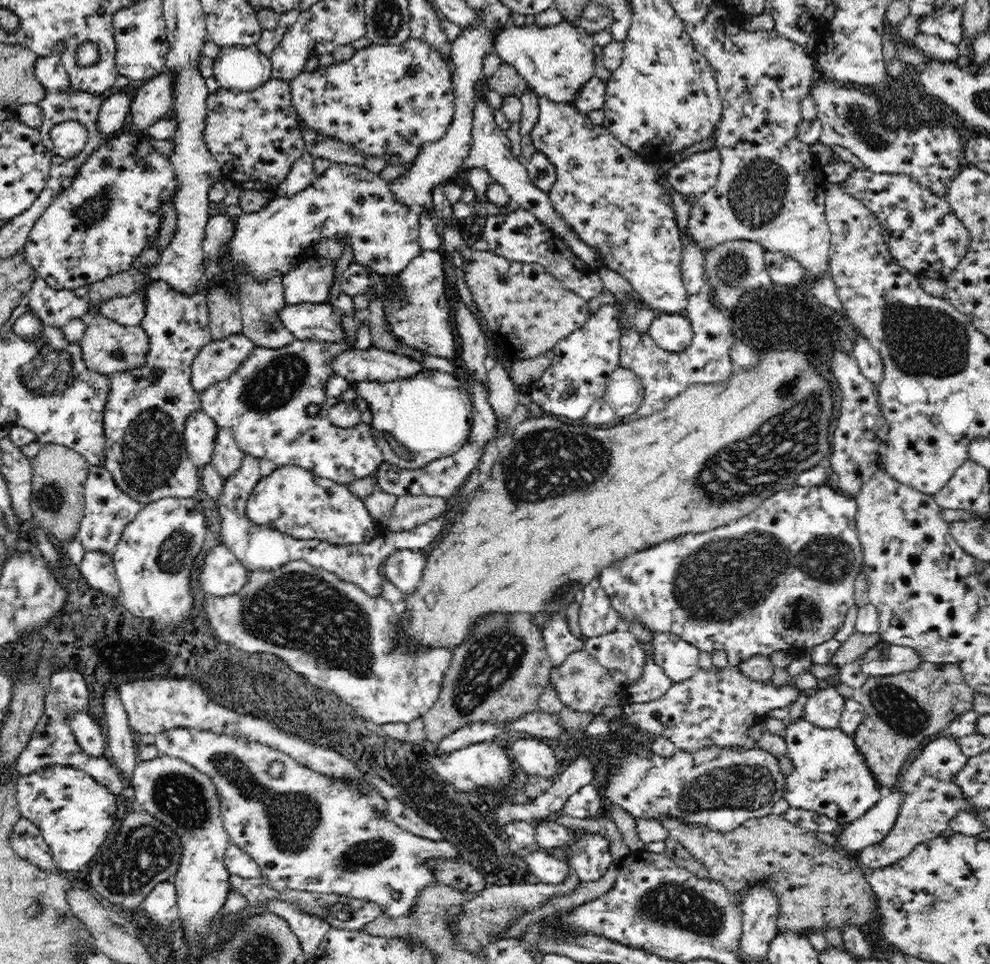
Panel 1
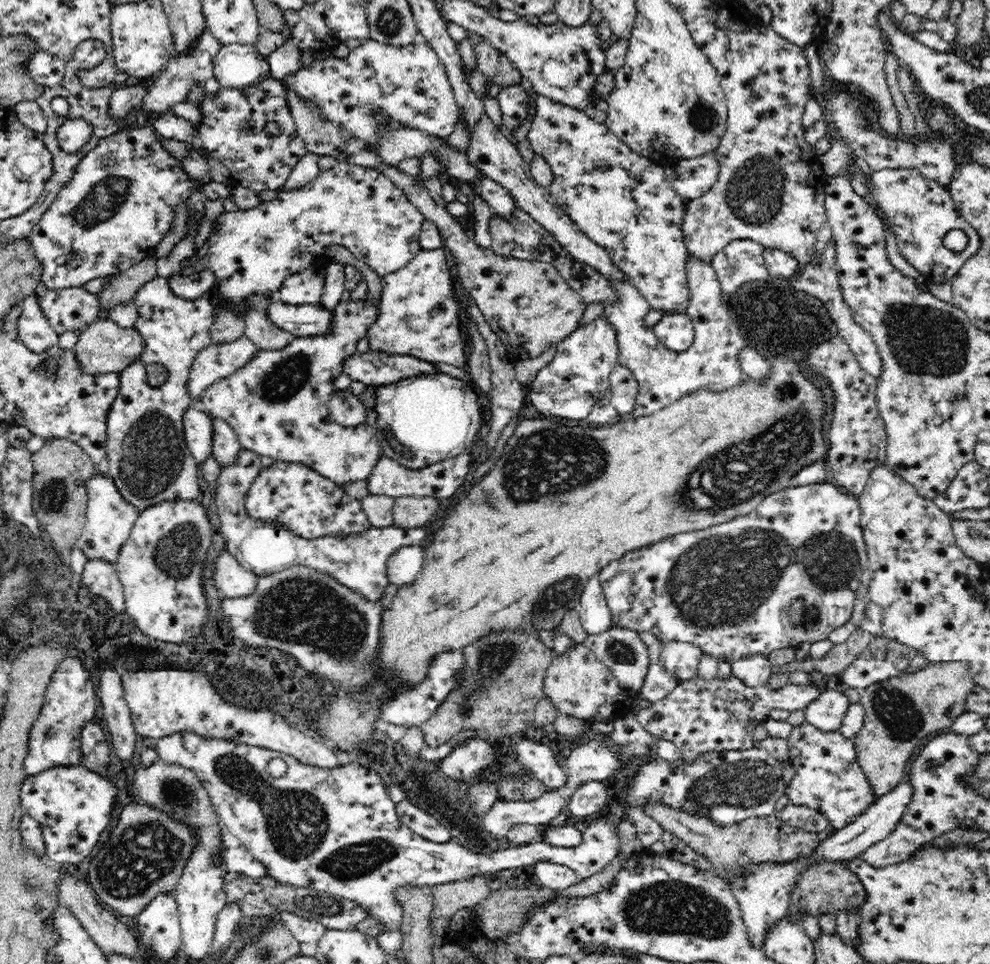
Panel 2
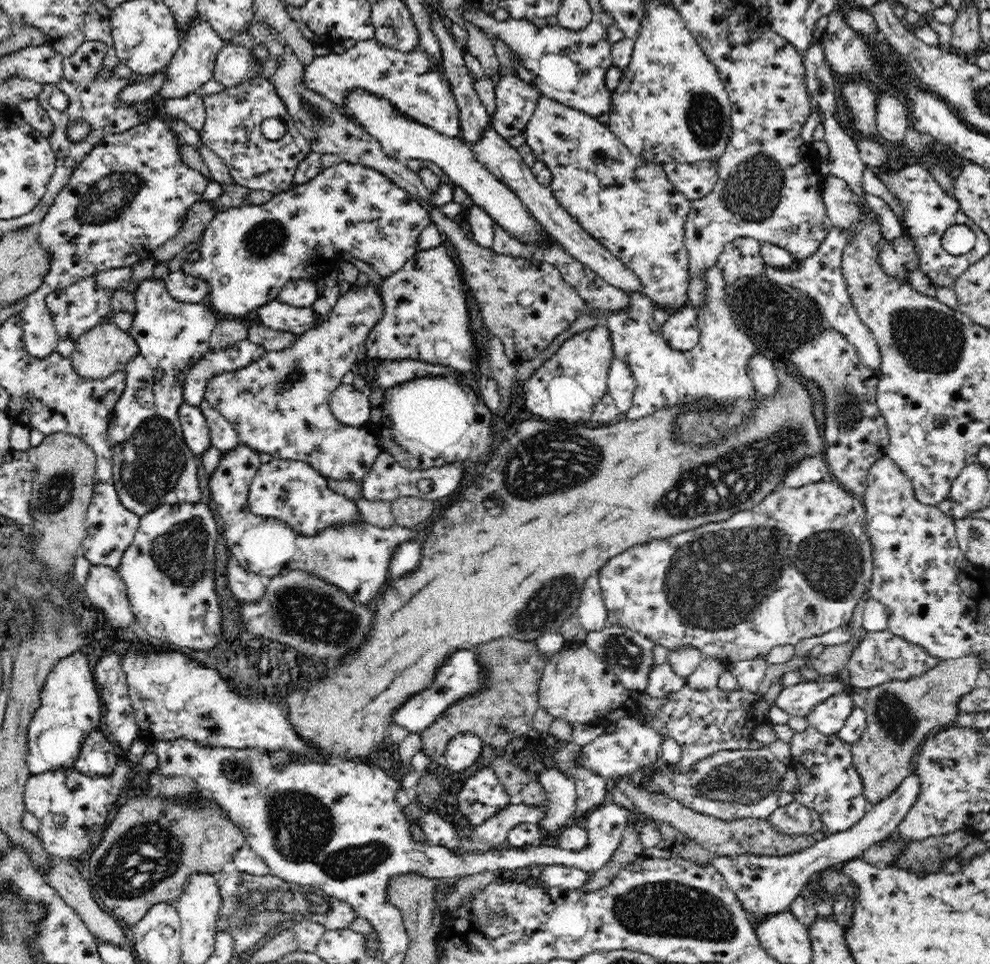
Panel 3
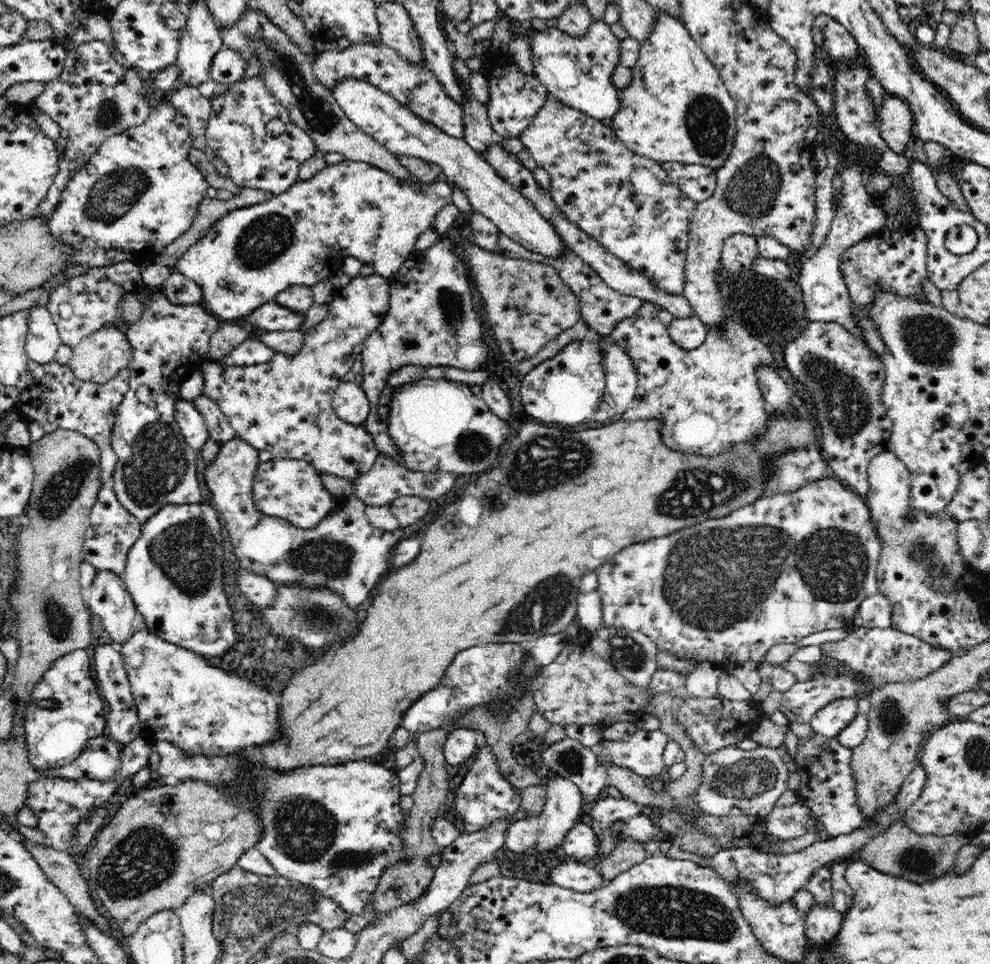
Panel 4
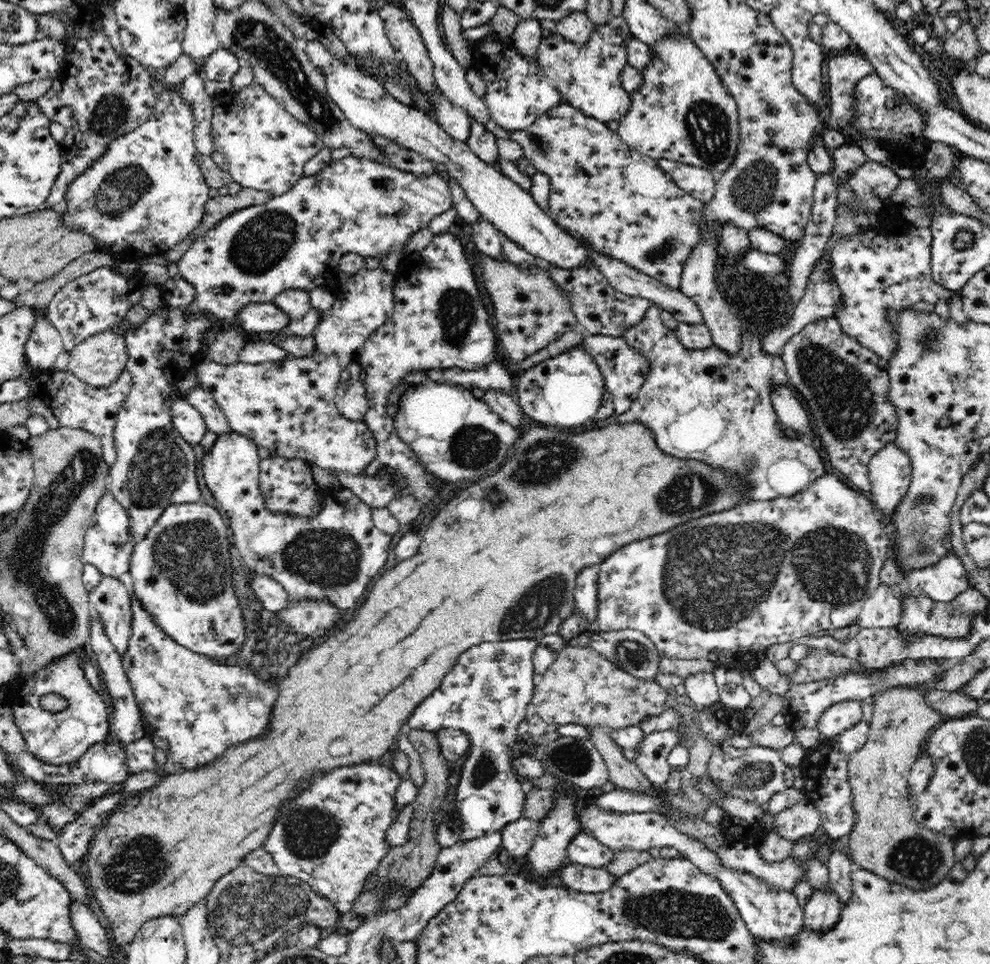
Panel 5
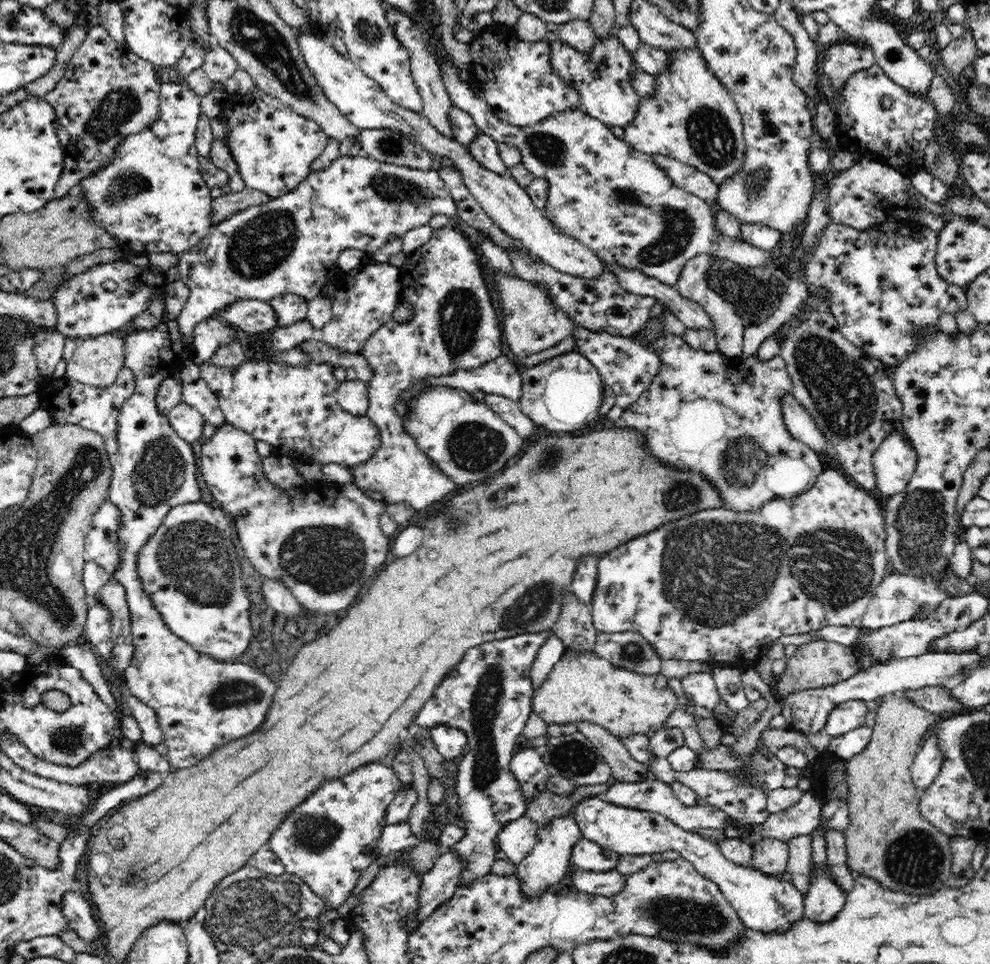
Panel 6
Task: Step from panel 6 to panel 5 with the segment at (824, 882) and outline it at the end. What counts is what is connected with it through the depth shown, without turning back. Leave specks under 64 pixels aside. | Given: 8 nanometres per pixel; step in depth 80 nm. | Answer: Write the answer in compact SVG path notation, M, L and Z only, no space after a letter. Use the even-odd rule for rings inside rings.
M813 894L811 902L803 909L804 929L816 935L830 933L836 930L842 910L834 894Z

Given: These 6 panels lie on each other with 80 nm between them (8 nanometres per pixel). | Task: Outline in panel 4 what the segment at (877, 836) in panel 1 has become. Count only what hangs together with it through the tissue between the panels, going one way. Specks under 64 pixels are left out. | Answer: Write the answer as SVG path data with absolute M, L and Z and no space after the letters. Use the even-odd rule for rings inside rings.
M920 764L914 767L914 770L904 779L900 790L896 796L890 800L890 804L878 808L874 814L865 816L864 822L854 828L852 832L830 836L830 838L816 841L810 846L802 848L796 852L788 853L770 853L760 852L748 848L730 849L718 851L710 858L702 858L690 852L682 852L676 846L671 846L665 856L672 859L684 859L696 863L698 866L708 866L719 872L724 879L734 888L738 897L740 894L749 894L755 896L766 905L773 908L780 908L784 904L790 904L800 890L807 888L810 877L816 872L816 869L829 867L838 863L853 860L858 857L863 848L871 843L875 836L891 829L896 823L899 823L905 817L906 811L916 802L924 786L924 769Z

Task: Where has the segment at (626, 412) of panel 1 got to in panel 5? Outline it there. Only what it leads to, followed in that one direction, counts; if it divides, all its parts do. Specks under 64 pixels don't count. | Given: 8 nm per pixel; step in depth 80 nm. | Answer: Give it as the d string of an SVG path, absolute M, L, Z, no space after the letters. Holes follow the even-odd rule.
M586 335L583 345L591 351L599 364L600 370L604 375L606 393L613 396L615 416L625 414L632 401L636 398L642 382L644 382L644 372L646 372L646 361L630 349L624 339L620 337L605 337L602 335Z

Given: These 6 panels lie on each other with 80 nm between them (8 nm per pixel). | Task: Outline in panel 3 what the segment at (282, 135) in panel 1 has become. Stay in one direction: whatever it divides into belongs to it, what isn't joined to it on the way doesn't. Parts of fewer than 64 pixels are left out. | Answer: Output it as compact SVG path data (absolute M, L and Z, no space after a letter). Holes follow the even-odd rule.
M263 76L244 83L242 87L225 88L217 94L201 96L204 107L204 124L198 130L200 144L217 154L233 178L233 182L249 190L269 190L280 193L289 189L296 166L311 152L308 141L296 130L283 98L275 83ZM266 118L280 118L286 132L282 138L269 140L260 125Z

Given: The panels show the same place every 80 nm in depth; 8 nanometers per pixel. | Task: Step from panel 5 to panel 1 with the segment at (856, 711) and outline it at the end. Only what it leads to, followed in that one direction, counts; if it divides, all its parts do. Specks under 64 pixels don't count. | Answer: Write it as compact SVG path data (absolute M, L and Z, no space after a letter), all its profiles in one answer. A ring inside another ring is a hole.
M835 688L816 689L807 694L803 717L814 726L838 727L843 708L844 697Z

